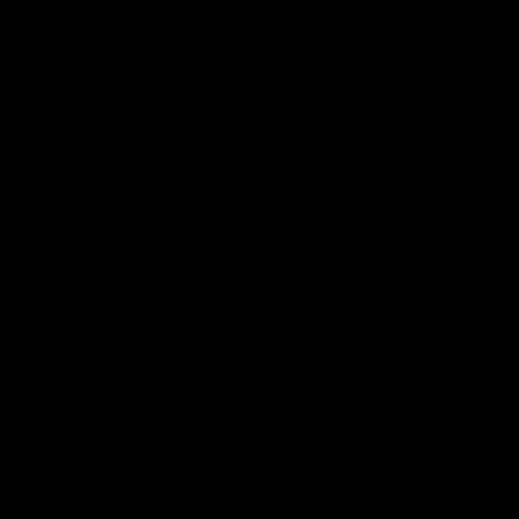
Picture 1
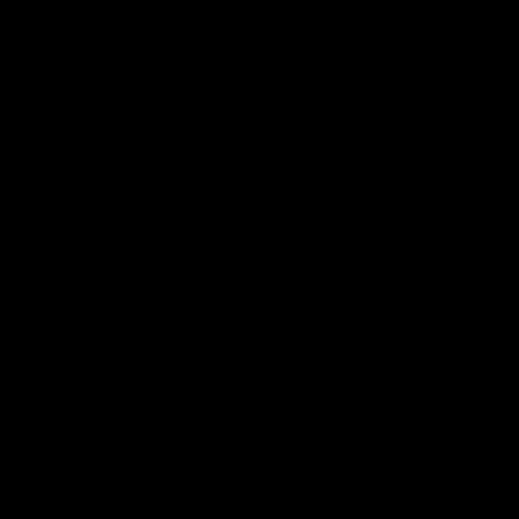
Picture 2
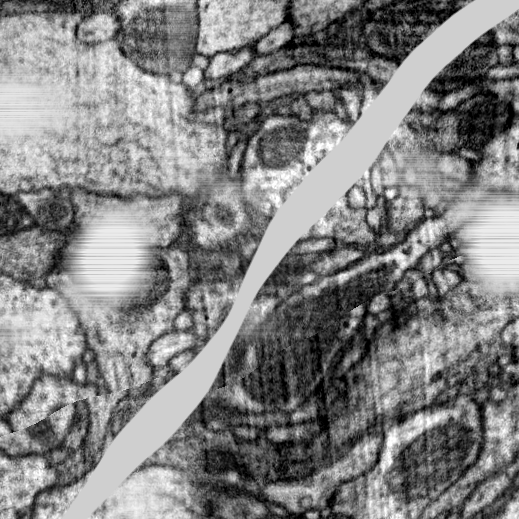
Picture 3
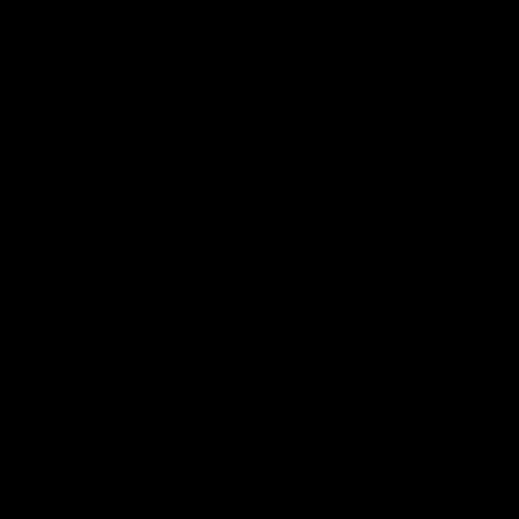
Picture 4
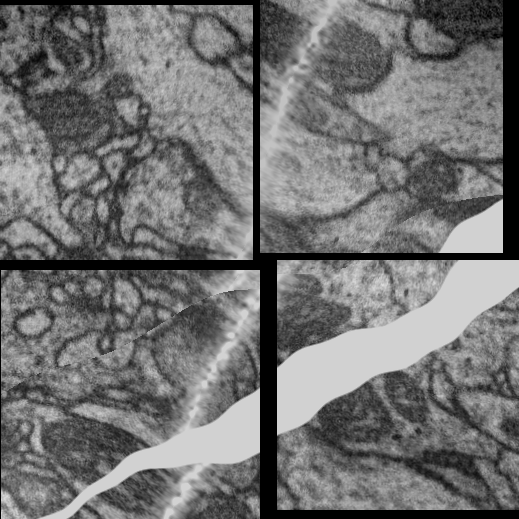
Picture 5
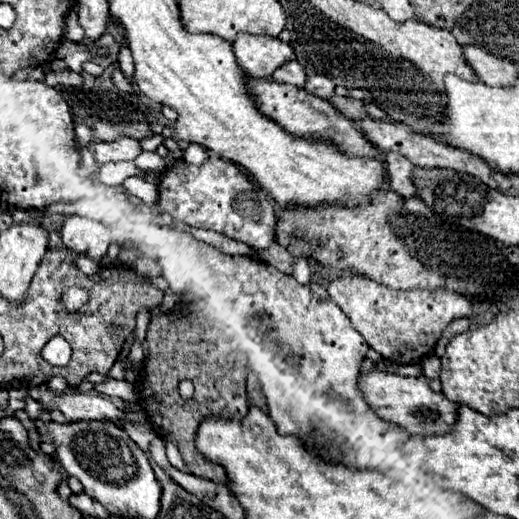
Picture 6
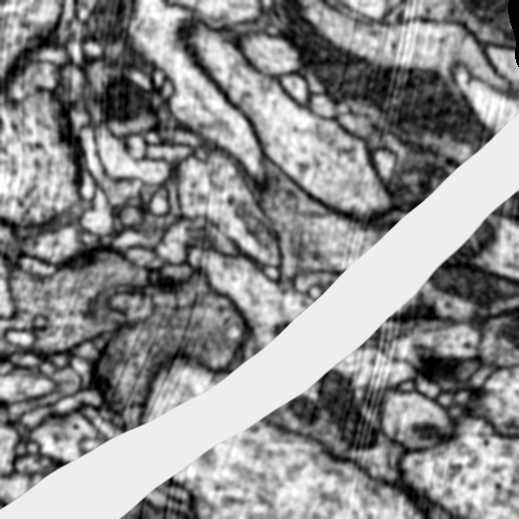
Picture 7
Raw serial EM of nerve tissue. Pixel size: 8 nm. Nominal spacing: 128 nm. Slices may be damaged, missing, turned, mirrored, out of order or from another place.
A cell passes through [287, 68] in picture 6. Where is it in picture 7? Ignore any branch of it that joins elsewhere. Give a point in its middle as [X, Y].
[295, 85]

